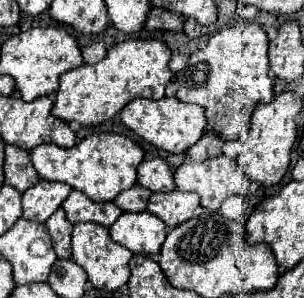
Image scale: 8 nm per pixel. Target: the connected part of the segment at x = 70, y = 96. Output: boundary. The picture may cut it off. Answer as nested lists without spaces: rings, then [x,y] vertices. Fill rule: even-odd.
[[[129,38],[109,48],[107,56],[97,64],[83,64],[75,70],[67,70],[61,76],[61,84],[55,96],[53,116],[65,122],[79,122],[83,126],[97,126],[113,118],[133,98],[159,100],[165,94],[165,86],[171,80],[169,70],[171,50],[159,38]]]

